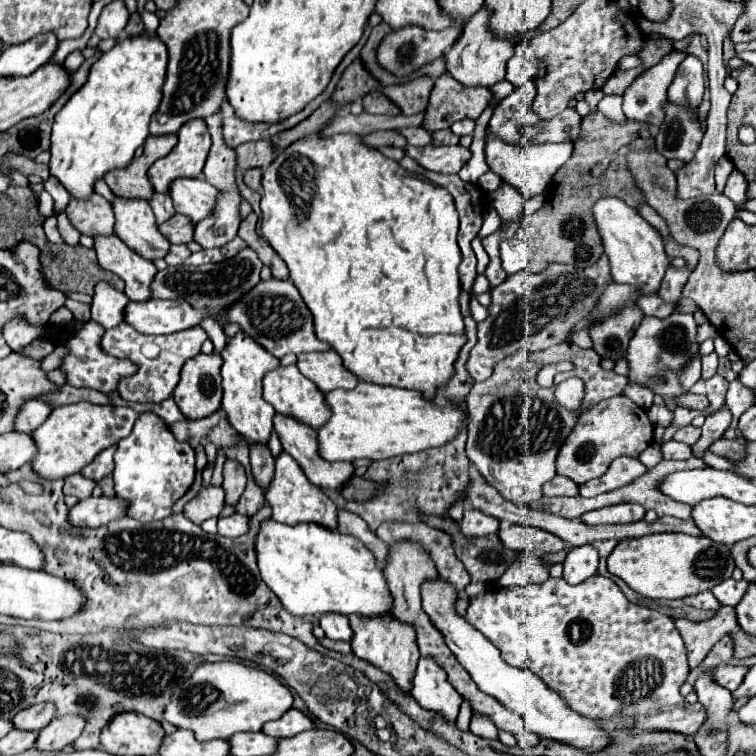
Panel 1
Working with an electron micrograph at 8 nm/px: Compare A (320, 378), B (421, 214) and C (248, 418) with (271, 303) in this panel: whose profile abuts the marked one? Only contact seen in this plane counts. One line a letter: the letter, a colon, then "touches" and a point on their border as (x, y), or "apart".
A: touches (314, 351)
B: touches (311, 314)
C: touches (259, 345)

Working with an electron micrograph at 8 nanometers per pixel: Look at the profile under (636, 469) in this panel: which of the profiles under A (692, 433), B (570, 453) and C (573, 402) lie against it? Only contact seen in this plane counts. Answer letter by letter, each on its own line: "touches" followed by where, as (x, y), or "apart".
A: apart
B: touches (609, 467)
C: apart

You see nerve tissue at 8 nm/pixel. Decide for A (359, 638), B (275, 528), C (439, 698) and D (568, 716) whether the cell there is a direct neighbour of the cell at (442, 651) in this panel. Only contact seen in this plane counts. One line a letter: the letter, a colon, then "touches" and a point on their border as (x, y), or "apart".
A: touches (413, 628)
B: touches (387, 588)
C: touches (444, 673)
D: touches (453, 653)

